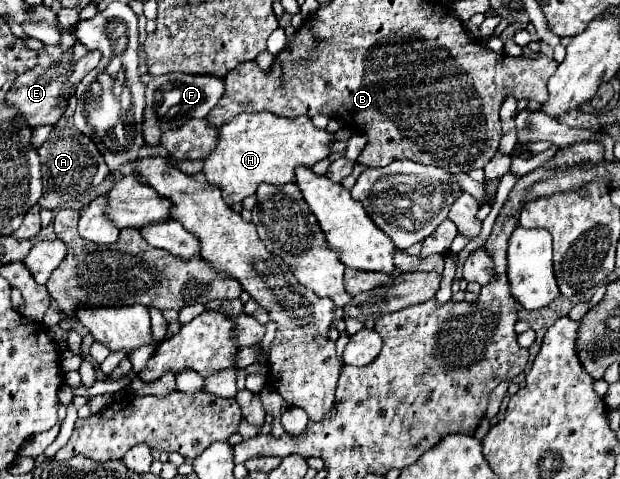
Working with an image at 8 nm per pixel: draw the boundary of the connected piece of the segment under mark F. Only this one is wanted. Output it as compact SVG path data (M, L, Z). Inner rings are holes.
M169 72L161 76L153 74L143 74L143 84L145 84L145 98L147 98L147 108L145 108L145 122L143 122L143 134L145 142L149 146L159 146L159 138L167 130L177 130L181 128L187 120L193 118L205 118L207 112L219 102L219 98L225 92L223 78L213 76L213 74L185 74L185 72Z

